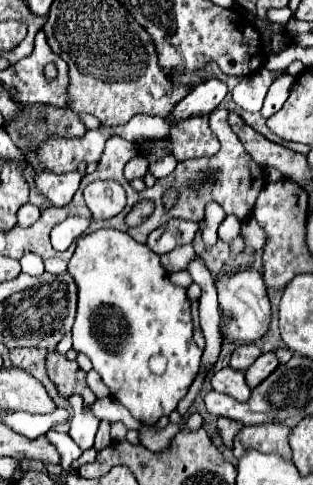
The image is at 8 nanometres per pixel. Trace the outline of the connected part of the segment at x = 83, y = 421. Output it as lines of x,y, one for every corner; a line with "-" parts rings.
72,395
69,399
74,415
70,419
70,437
82,447
82,449
90,449
94,445
94,435
98,429
98,419
92,413
84,413
82,411
82,403
78,395

